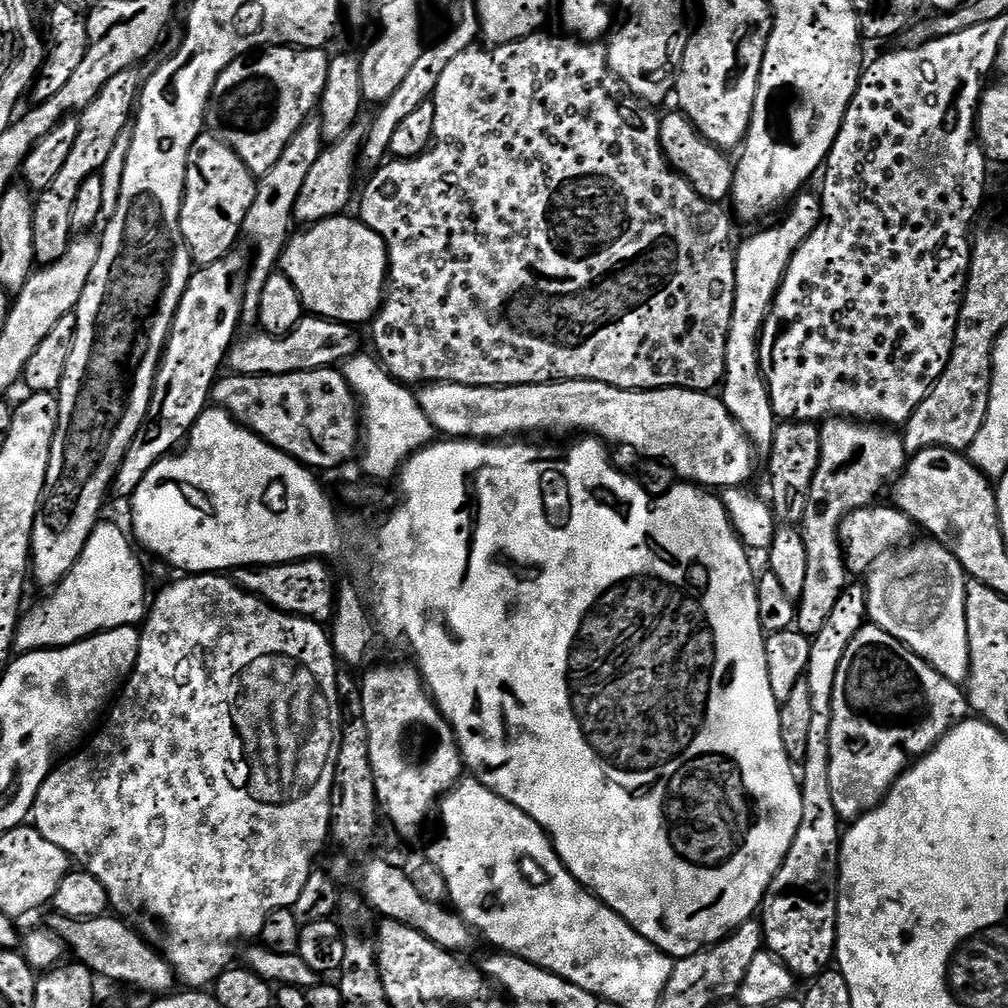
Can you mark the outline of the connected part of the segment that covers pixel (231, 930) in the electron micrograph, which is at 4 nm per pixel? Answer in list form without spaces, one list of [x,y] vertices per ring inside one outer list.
[[[202,572],[184,574],[179,578],[181,580],[166,585],[153,600],[151,597],[140,628],[138,662],[118,699],[111,705],[108,721],[106,716],[99,725],[100,733],[73,760],[53,767],[34,798],[30,824],[42,834],[42,838],[46,838],[46,842],[54,842],[54,846],[61,848],[75,863],[77,860],[83,871],[94,874],[94,878],[106,886],[108,903],[121,917],[149,916],[157,920],[164,927],[158,948],[168,959],[168,965],[176,971],[177,981],[190,988],[207,989],[215,985],[216,979],[227,968],[233,967],[232,947],[239,940],[255,941],[266,918],[270,918],[274,910],[292,909],[294,902],[298,902],[298,894],[302,894],[302,886],[306,886],[306,878],[310,878],[314,870],[315,864],[312,863],[316,855],[323,850],[324,843],[329,843],[332,787],[342,719],[336,685],[338,657],[332,651],[325,625],[280,612],[227,575]]]

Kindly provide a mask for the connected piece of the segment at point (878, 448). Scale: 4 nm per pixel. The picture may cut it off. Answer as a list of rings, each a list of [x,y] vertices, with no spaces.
[[[829,418],[819,425],[819,429],[822,442],[820,461],[818,470],[814,474],[814,482],[810,482],[810,494],[806,498],[806,514],[802,514],[798,525],[802,542],[806,542],[806,583],[802,590],[802,598],[796,605],[794,627],[809,638],[816,636],[818,630],[826,626],[826,618],[830,618],[834,602],[838,602],[842,590],[850,583],[850,573],[844,565],[844,555],[840,545],[842,518],[854,510],[877,503],[879,496],[876,495],[884,487],[887,489],[899,477],[910,459],[910,453],[904,449],[903,435],[888,426],[880,427],[872,422],[861,422],[851,418]]]

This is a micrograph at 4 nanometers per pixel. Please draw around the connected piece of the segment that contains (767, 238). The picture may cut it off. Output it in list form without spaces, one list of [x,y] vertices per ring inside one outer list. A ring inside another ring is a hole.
[[[801,191],[791,201],[785,220],[778,221],[773,228],[764,228],[761,232],[746,237],[741,244],[739,241],[736,248],[736,289],[730,330],[726,338],[722,399],[734,422],[738,422],[740,429],[748,436],[753,453],[760,458],[766,458],[770,454],[778,423],[776,411],[772,409],[768,384],[760,370],[760,331],[778,294],[786,266],[790,266],[790,258],[794,258],[798,246],[802,246],[802,242],[810,238],[820,221],[819,195],[815,191],[808,191]]]

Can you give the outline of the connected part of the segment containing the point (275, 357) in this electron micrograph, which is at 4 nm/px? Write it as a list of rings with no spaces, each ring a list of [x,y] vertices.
[[[305,314],[298,326],[285,336],[272,336],[263,330],[256,330],[253,336],[241,335],[228,349],[226,368],[237,376],[281,376],[340,366],[361,351],[356,332],[351,324],[339,324],[336,320],[325,320],[323,316]]]

